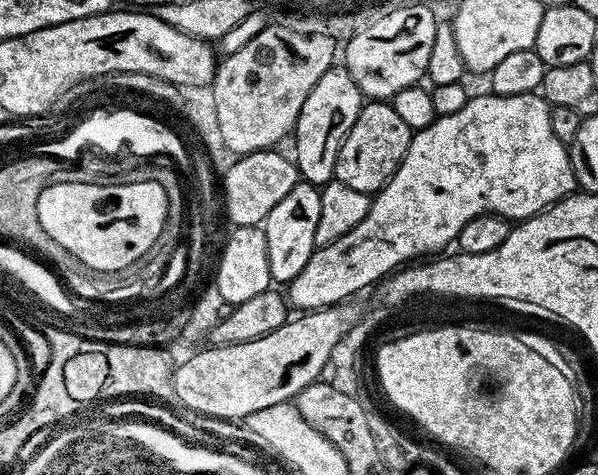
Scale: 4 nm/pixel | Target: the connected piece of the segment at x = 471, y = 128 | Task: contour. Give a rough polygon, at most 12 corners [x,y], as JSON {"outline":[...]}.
{"outline":[[539,92],[413,132],[366,219],[287,282],[340,305],[493,213],[577,192]]}

